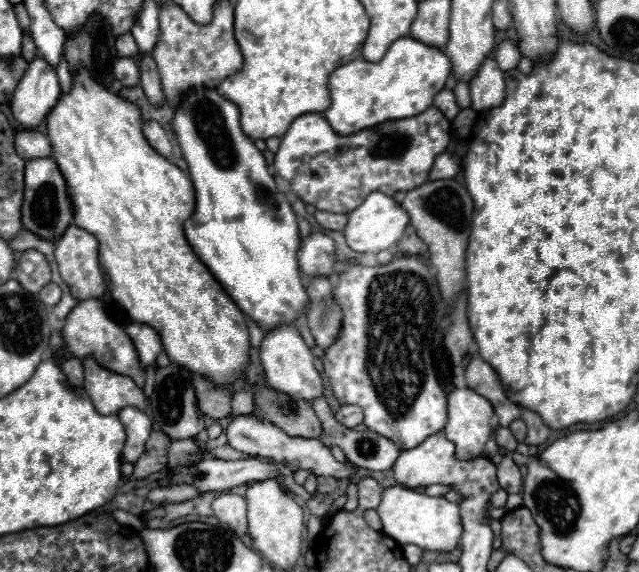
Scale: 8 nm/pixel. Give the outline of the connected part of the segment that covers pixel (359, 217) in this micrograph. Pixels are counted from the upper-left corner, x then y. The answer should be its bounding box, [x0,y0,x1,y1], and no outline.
[344,192,408,252]

